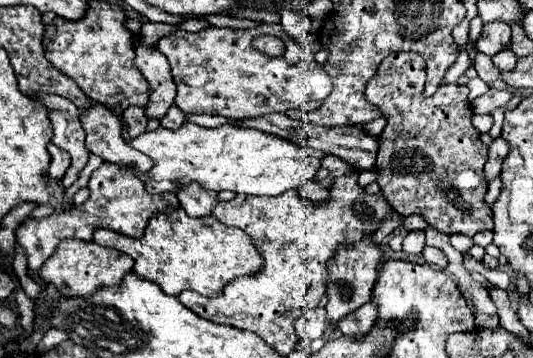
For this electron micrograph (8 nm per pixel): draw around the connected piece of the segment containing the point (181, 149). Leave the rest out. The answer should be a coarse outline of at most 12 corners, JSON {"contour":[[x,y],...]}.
{"contour":[[184,123],[131,139],[152,193],[196,181],[274,197],[324,151],[258,129]]}

